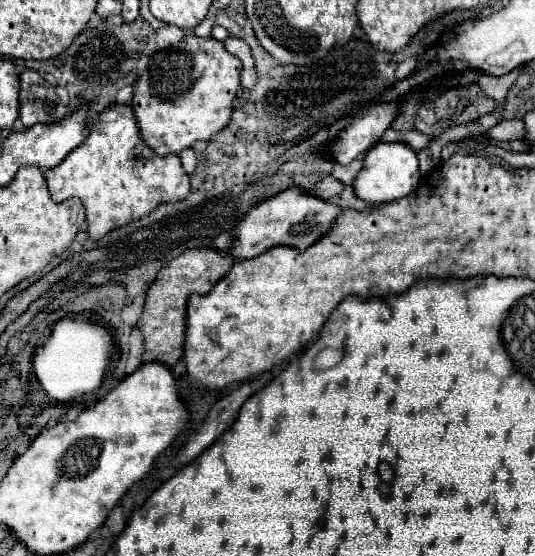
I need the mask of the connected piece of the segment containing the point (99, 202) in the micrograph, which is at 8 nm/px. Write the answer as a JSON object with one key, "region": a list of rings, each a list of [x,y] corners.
{"region":[[[111,105],[103,113],[99,113],[97,121],[89,129],[85,143],[77,147],[71,155],[67,155],[61,165],[49,169],[45,173],[45,179],[47,179],[47,187],[49,187],[53,201],[61,203],[71,197],[81,199],[85,213],[87,213],[87,233],[95,241],[117,227],[123,227],[135,219],[141,219],[143,215],[151,213],[161,203],[183,201],[189,193],[189,175],[183,171],[179,157],[177,155],[157,157],[143,143],[131,105]]]}

